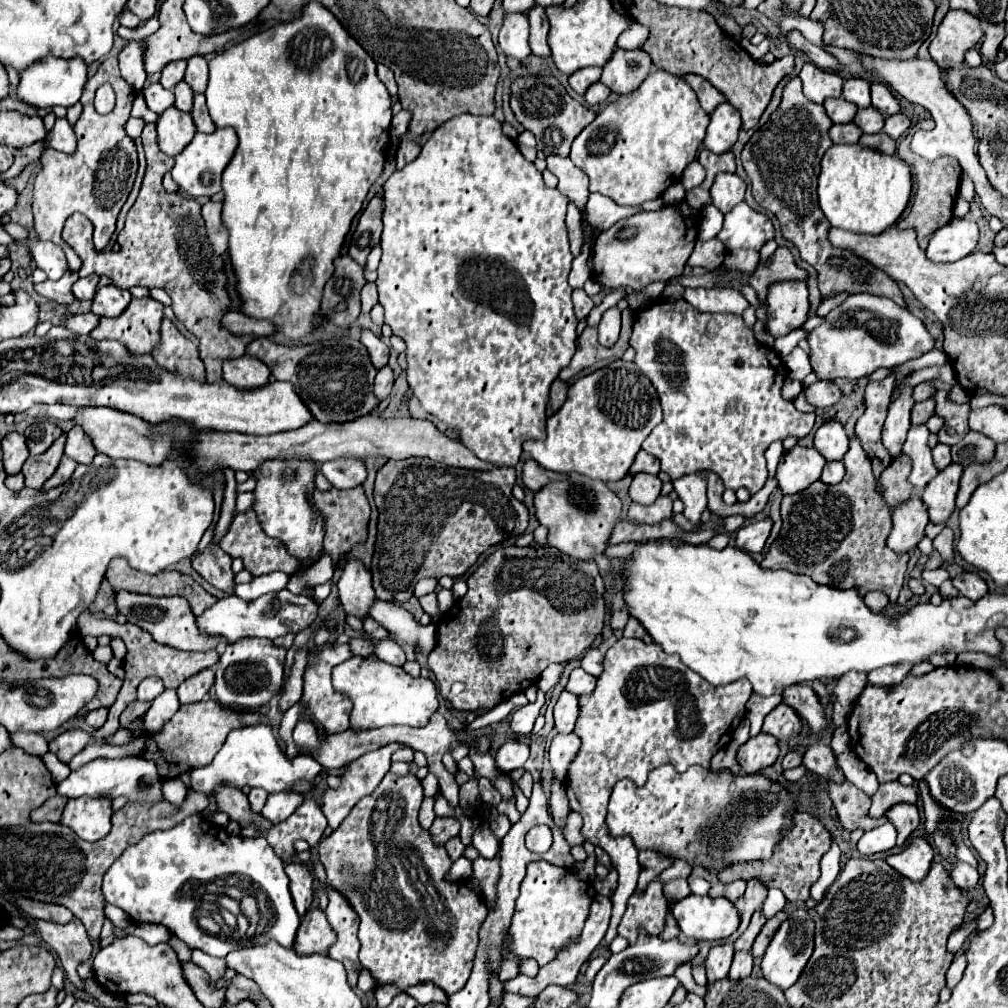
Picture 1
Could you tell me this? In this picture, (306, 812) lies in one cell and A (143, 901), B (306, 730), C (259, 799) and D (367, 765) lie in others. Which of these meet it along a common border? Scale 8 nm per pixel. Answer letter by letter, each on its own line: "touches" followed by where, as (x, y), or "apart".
A: touches (272, 848)
B: apart
C: apart
D: touches (323, 813)

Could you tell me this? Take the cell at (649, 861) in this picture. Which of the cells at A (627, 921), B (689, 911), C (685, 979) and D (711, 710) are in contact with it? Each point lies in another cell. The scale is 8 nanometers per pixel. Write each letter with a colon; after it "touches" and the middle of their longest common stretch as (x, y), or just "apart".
A: touches (648, 883)
B: apart
C: apart
D: touches (639, 870)

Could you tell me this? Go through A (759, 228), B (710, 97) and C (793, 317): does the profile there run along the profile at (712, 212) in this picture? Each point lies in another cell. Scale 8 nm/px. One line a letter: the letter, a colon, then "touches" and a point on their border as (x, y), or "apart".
A: touches (722, 225)
B: apart
C: apart

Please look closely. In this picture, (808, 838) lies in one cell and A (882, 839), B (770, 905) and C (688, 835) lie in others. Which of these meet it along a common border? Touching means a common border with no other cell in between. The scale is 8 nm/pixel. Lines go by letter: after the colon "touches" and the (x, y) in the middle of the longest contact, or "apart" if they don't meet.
A: apart
B: touches (780, 890)
C: touches (773, 848)

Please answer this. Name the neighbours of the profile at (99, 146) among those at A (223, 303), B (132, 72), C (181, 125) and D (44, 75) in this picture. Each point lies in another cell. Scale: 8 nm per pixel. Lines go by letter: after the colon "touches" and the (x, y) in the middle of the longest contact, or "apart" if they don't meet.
A: touches (91, 235)
B: touches (123, 78)
C: apart
D: touches (82, 90)

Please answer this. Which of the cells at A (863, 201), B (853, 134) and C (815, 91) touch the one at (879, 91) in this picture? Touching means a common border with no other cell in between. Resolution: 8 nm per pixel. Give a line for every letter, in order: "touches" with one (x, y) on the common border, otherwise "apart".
A: apart
B: apart
C: apart

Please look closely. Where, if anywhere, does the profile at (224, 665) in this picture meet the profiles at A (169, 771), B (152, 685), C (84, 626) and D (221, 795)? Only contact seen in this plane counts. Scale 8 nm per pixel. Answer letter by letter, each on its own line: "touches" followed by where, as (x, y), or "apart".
A: touches (234, 708)
B: apart
C: touches (218, 659)
D: apart

